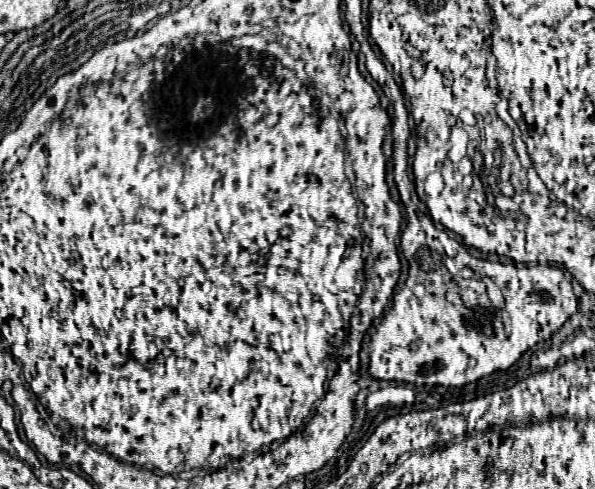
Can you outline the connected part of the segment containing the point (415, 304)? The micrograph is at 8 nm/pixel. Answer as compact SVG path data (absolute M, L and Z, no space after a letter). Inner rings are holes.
M401 94L391 98L391 106L395 182L400 200L407 208L408 220L407 228L401 234L401 250L411 268L404 287L393 296L393 308L385 314L377 332L371 336L369 372L377 380L397 380L415 386L465 386L497 370L507 370L521 358L525 350L533 348L541 340L551 338L551 334L557 332L565 324L565 320L577 312L577 298L573 294L571 282L557 266L502 264L478 259L473 257L463 244L451 240L445 232L433 226L431 218L419 210L419 198L414 182L407 174L407 138L411 136L411 132L407 126L407 108L403 104ZM500 298L501 308L493 308L492 302L497 304Z

